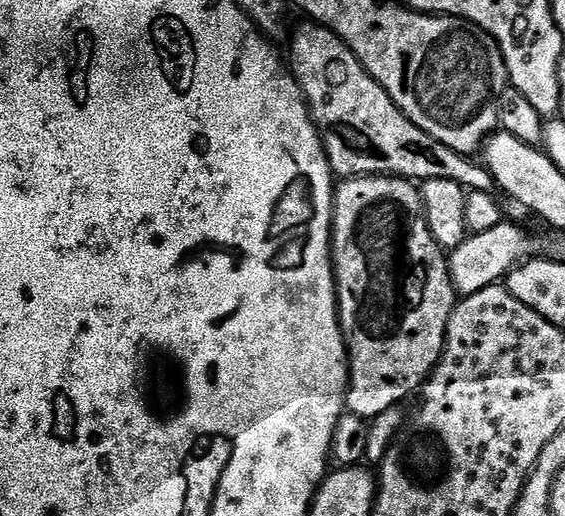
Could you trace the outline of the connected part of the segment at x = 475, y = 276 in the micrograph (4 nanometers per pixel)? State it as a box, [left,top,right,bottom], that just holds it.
[449,221,543,297]

